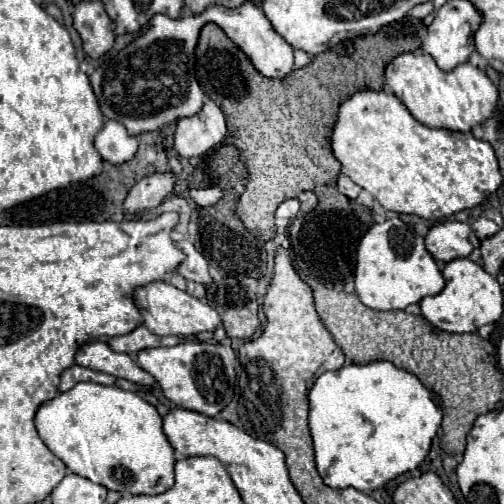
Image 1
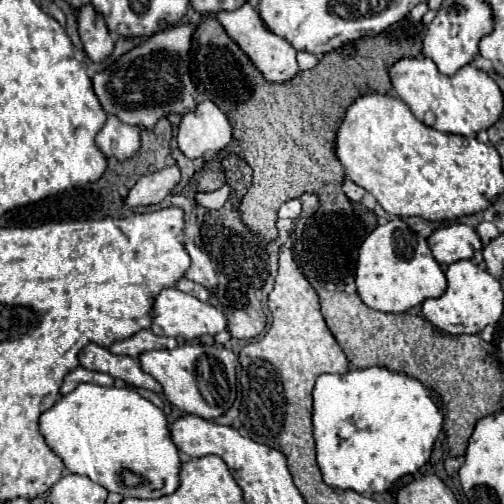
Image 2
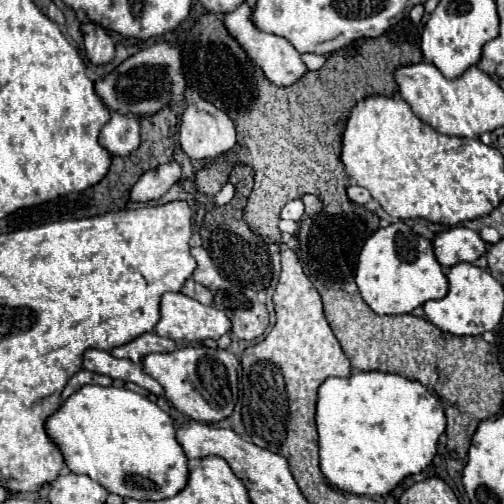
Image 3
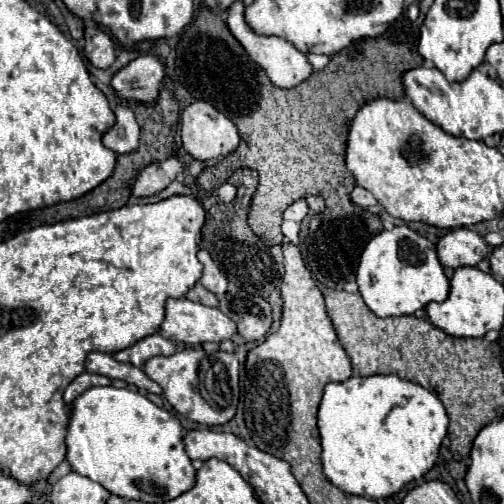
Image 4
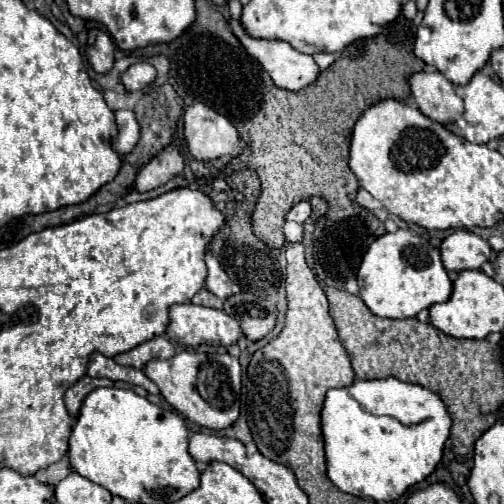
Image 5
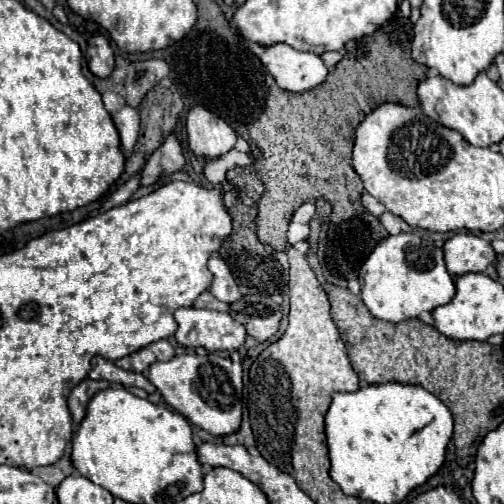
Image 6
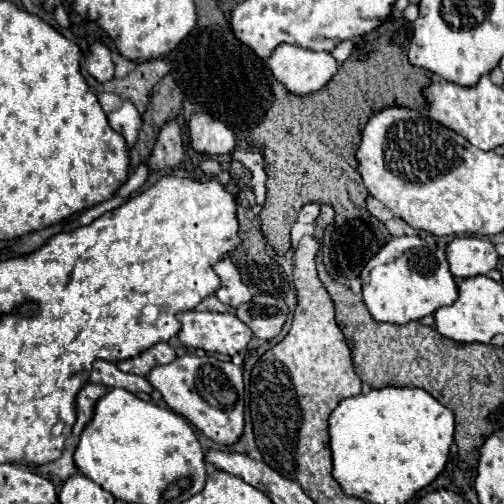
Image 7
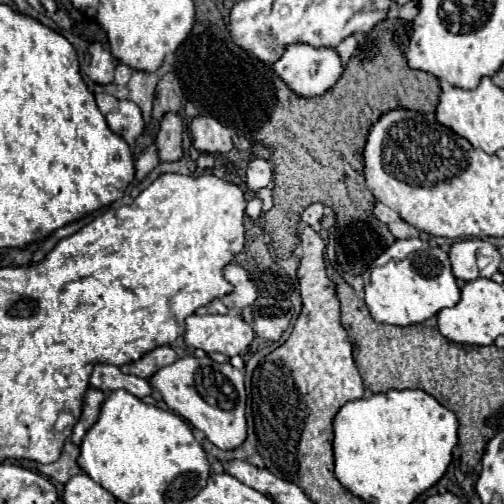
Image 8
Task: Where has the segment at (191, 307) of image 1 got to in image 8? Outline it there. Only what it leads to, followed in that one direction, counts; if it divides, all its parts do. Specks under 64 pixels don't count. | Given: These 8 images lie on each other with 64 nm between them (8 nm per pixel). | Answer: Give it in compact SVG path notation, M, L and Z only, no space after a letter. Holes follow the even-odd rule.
M192 314L186 320L184 340L192 348L202 348L206 354L220 352L224 356L236 356L244 352L254 340L254 330L238 314Z

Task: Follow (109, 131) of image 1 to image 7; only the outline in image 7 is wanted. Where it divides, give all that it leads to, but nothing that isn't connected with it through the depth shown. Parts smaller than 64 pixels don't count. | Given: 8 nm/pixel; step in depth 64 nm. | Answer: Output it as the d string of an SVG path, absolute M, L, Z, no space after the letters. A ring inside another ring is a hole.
M126 100L120 110L108 114L108 122L118 134L126 138L126 144L132 148L138 138L138 130L142 126L142 116L138 114L136 106L130 100Z

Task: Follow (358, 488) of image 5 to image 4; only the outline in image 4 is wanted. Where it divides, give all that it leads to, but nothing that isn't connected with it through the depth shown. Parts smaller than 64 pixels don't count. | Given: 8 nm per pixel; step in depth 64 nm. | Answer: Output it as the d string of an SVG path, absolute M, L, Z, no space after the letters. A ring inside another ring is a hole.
M394 374L352 376L346 382L326 384L318 410L318 428L326 478L346 494L378 500L398 494L408 482L422 478L434 466L440 444L448 434L448 416L438 394L420 384L402 380Z

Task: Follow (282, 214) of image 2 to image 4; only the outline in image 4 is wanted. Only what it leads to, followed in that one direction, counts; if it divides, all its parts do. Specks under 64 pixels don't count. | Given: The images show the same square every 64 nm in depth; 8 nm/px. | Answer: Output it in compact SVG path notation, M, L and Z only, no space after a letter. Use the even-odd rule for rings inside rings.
M302 198L302 200L298 200L298 202L294 202L286 212L284 212L284 220L294 220L294 222L302 222L302 218L306 216L306 212L308 212L308 208L304 208L304 204L306 204L306 200Z

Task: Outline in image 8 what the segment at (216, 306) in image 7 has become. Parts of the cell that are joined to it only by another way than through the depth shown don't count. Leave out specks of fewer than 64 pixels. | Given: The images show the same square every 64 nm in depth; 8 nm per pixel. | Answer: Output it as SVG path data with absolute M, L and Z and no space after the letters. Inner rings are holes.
M214 300L214 302L210 302L208 306L202 306L202 308L198 308L196 310L196 314L228 314L228 308L220 302L220 300Z

